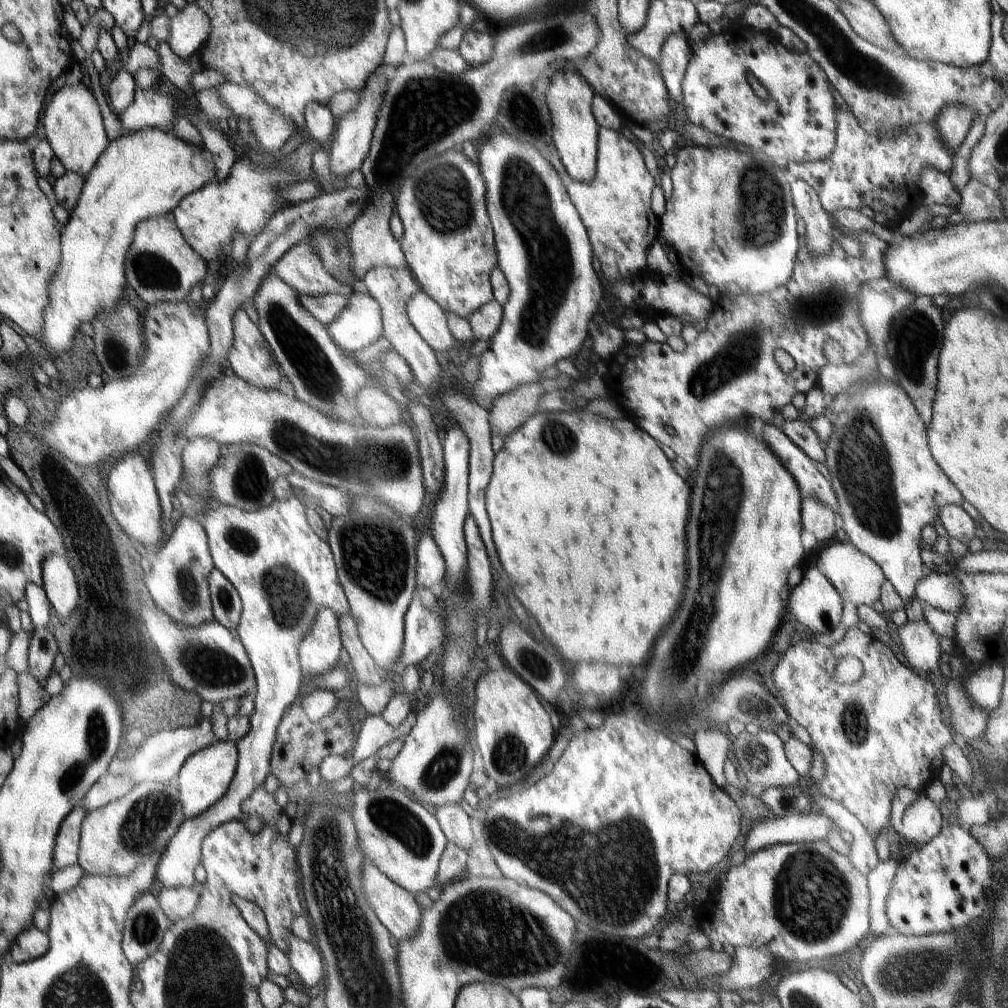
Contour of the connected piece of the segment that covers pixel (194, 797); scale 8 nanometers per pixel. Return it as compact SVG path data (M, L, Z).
M215 740L210 746L196 751L184 762L177 783L179 784L179 799L185 818L202 814L227 793L237 769L238 759L239 754L235 743Z

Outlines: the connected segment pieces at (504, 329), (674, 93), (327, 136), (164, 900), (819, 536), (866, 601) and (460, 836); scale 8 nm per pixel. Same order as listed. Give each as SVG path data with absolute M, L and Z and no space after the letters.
M500 134L500 136L496 136L496 138L486 140L486 142L482 144L480 152L478 152L478 158L479 169L483 174L486 185L487 213L495 236L498 261L497 267L504 273L510 287L508 302L503 304L504 318L502 319L502 324L500 325L498 332L491 338L490 347L481 354L481 378L474 385L469 385L468 387L469 398L475 403L478 403L482 408L490 410L493 398L512 390L515 386L525 385L540 380L545 368L556 365L558 360L564 360L564 358L574 356L580 350L584 338L586 338L588 334L588 325L591 324L592 317L600 311L599 304L600 300L604 298L604 289L602 288L600 279L598 279L598 275L592 267L591 256L593 255L593 252L591 250L591 242L586 227L584 226L576 207L570 201L566 188L560 181L560 176L556 173L556 170L552 165L545 158L542 158L530 144L522 144L522 142L518 142L516 138L512 138L512 136L508 136L508 134Z
M670 35L658 60L668 92L676 102L683 102L683 78L693 55L686 36Z
M309 102L305 106L305 124L309 130L307 138L313 139L319 146L330 143L336 120L325 104Z
M188 885L178 888L164 887L157 899L164 914L174 922L176 919L191 916L198 906L200 895L196 889Z
M810 497L801 500L801 525L816 537L817 544L832 540L837 514L830 507Z
M838 540L830 546L826 546L818 556L818 570L832 583L843 600L853 602L856 607L872 606L880 598L881 586L887 579L872 558L866 553L860 552L848 541Z
M458 804L442 805L432 811L447 841L469 853L476 842L470 824L470 810L464 804Z

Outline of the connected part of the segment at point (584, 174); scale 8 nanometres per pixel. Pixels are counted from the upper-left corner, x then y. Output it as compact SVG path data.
M574 69L555 71L546 93L546 102L548 102L553 124L553 144L568 174L582 182L588 182L593 177L597 165L599 126L591 109L594 95L595 92L588 81Z

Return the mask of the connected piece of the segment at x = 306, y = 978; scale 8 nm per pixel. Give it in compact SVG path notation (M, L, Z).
M290 932L287 940L287 957L291 964L292 972L303 981L306 986L314 988L320 980L325 978L322 955L314 947Z

